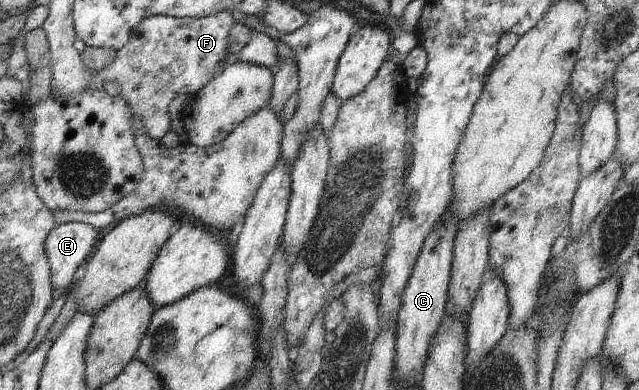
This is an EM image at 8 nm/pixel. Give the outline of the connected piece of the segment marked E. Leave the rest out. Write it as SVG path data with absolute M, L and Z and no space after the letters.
M67 222L64 224L56 225L48 233L45 238L45 255L47 256L50 272L51 283L54 289L70 289L75 275L75 271L79 269L81 263L88 260L97 243L97 234L99 230L94 228L91 224L84 224L83 222Z

